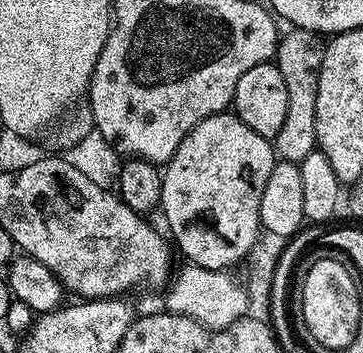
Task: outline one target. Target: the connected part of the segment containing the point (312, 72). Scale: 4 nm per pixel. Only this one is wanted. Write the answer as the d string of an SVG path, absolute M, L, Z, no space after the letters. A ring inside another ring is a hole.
M291 28L279 38L279 49L275 52L273 63L281 70L285 78L285 90L289 90L289 111L285 114L285 123L273 141L278 159L294 164L301 163L305 154L317 148L317 82L321 74L325 40L318 32L304 28Z

